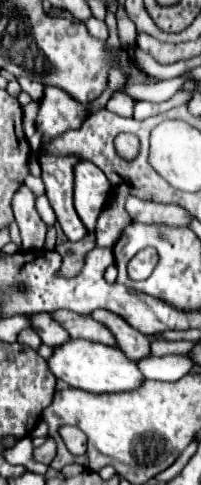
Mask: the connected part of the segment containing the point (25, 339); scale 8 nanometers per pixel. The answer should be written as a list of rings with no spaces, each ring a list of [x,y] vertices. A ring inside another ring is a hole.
[[[32,328],[22,330],[22,332],[18,334],[18,342],[20,342],[20,344],[28,344],[32,350],[38,350],[38,348],[40,348],[40,344],[42,344],[40,336],[38,336]]]

